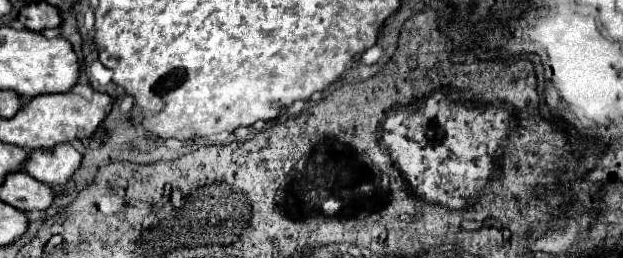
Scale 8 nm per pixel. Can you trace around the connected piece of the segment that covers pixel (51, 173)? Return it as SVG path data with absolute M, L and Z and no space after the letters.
M59 143L49 149L29 151L21 171L47 185L65 185L67 179L79 169L81 159L81 153L75 151L73 145Z

